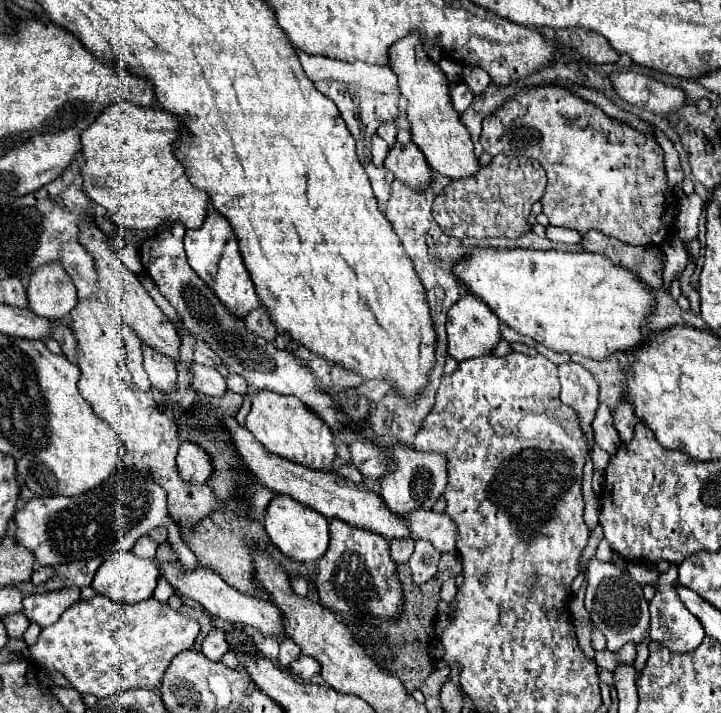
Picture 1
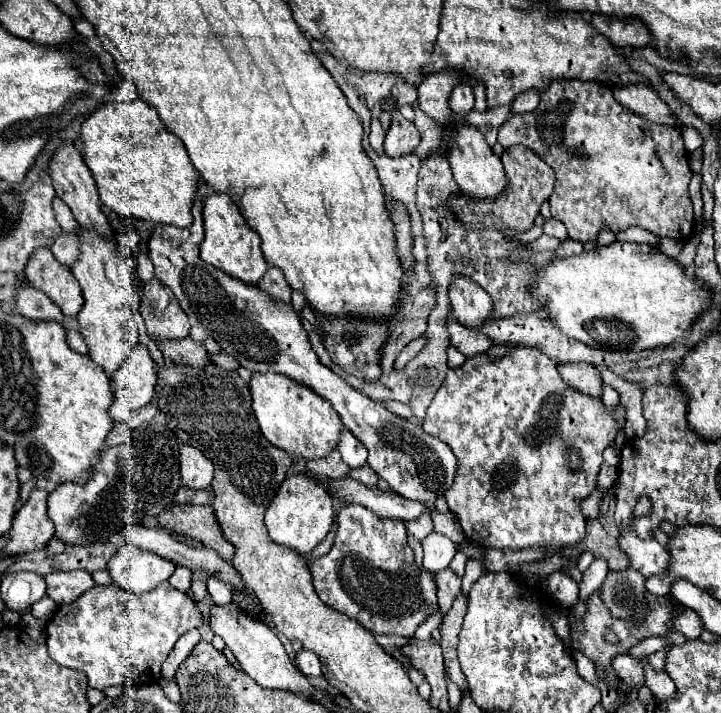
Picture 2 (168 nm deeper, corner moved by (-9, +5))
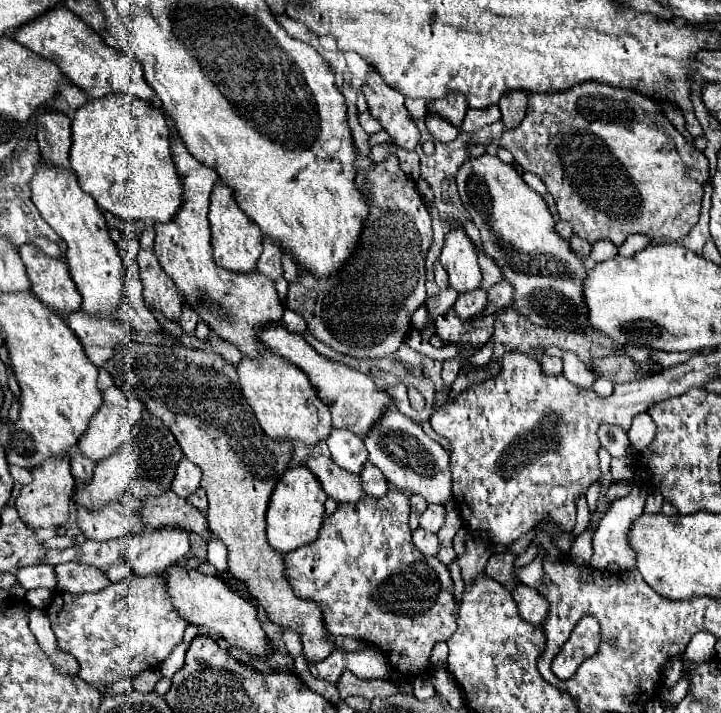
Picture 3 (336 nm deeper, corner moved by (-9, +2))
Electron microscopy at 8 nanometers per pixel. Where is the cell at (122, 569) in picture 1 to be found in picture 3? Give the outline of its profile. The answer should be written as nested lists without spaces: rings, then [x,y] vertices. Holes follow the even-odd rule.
[[[153,529],[143,535],[133,535],[127,541],[125,557],[133,569],[133,575],[147,577],[147,575],[165,575],[169,567],[179,563],[185,553],[189,551],[189,537],[183,529]]]

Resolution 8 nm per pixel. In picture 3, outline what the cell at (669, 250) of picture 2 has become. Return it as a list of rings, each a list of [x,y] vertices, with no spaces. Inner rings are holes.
[[[631,235],[631,237],[627,237],[625,243],[619,247],[619,255],[631,257],[631,255],[643,251],[647,245],[651,245],[651,241],[653,241],[653,239],[647,237],[647,235]]]

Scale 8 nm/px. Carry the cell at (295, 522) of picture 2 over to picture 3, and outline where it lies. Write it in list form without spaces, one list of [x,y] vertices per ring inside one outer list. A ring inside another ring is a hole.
[[[305,465],[287,469],[269,499],[267,541],[271,543],[271,547],[279,553],[287,553],[287,551],[295,551],[295,547],[313,543],[325,519],[325,501],[327,501],[327,493],[323,491],[319,479]]]

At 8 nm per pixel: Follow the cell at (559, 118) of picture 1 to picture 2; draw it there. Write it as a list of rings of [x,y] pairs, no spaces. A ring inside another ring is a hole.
[[[555,80],[541,92],[539,114],[537,110],[529,114],[513,114],[499,128],[497,142],[503,148],[513,144],[533,148],[537,144],[537,156],[555,172],[555,186],[549,196],[551,216],[565,224],[569,238],[573,240],[587,244],[597,240],[601,228],[609,228],[617,234],[631,226],[641,226],[657,236],[669,236],[679,242],[693,234],[695,216],[687,192],[691,168],[687,162],[687,150],[683,150],[681,130],[637,116],[615,100],[609,86],[583,80]]]

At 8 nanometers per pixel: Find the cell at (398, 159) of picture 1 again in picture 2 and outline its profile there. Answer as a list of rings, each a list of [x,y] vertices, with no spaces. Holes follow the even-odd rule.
[[[389,96],[385,102],[383,102],[383,108],[385,110],[391,110],[391,128],[385,136],[385,152],[389,156],[403,156],[403,154],[411,154],[417,146],[419,146],[419,140],[421,140],[421,134],[419,130],[415,128],[413,122],[405,120],[397,108],[397,102],[393,100],[393,96]]]

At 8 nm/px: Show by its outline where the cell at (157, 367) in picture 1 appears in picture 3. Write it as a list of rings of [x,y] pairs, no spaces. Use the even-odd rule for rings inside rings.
[[[139,251],[137,255],[139,275],[143,283],[143,299],[151,313],[161,313],[169,321],[179,321],[183,299],[175,283],[165,275],[153,251]]]

